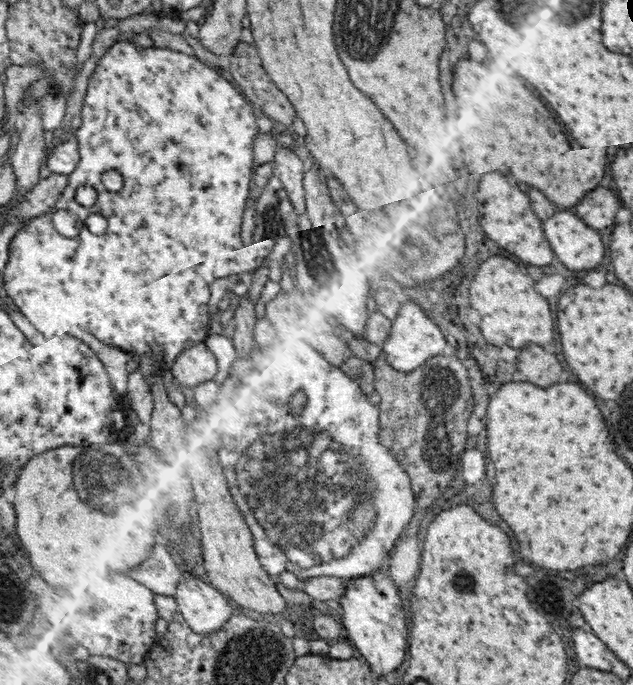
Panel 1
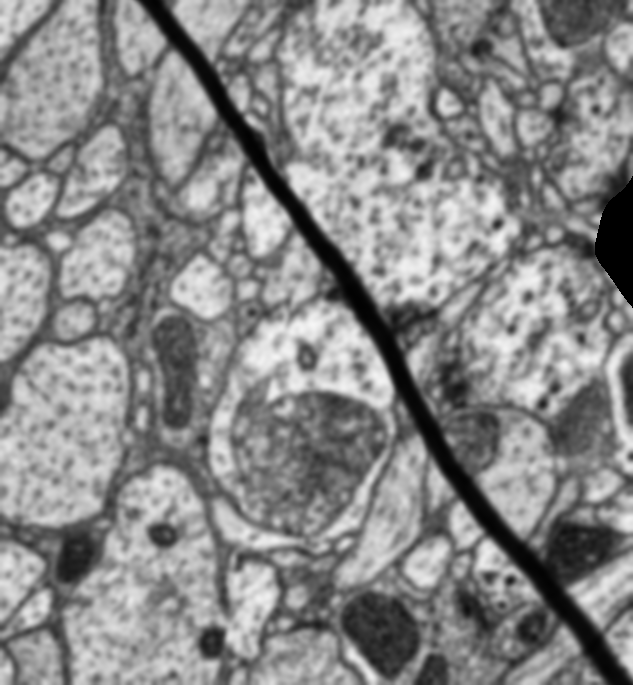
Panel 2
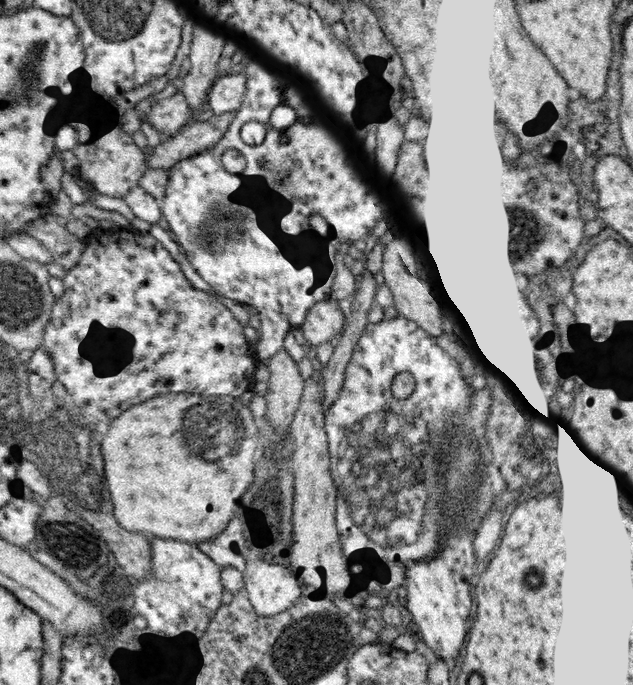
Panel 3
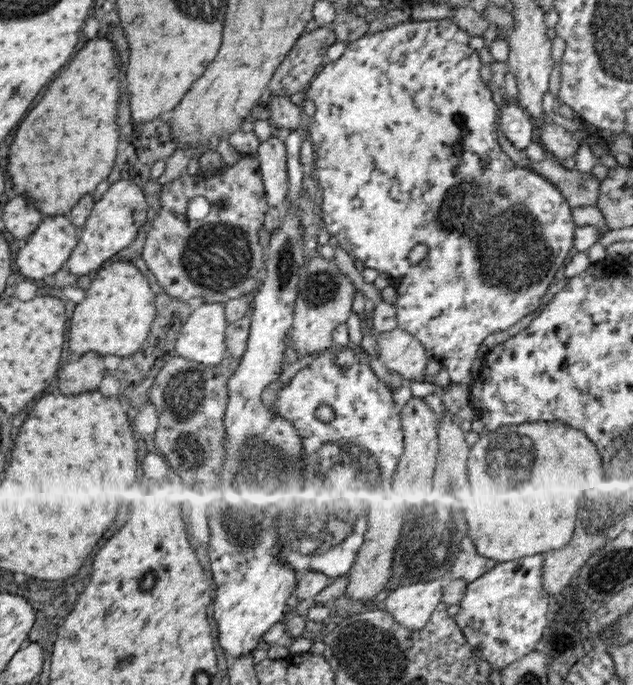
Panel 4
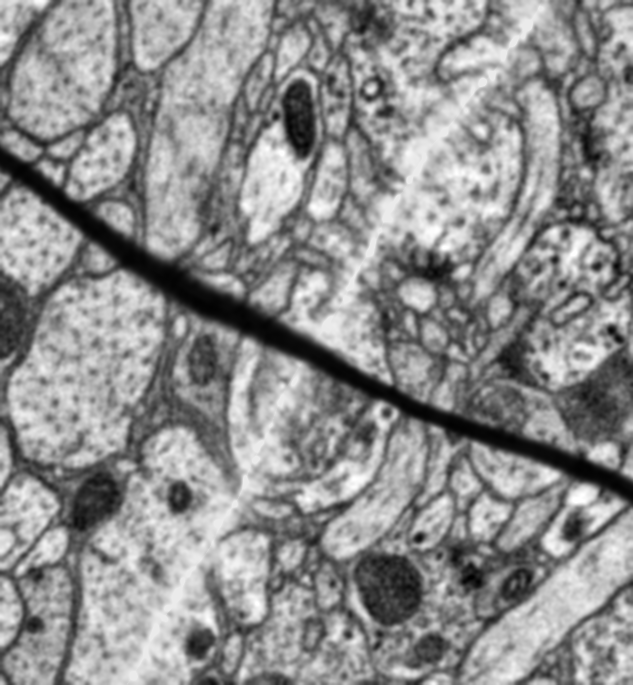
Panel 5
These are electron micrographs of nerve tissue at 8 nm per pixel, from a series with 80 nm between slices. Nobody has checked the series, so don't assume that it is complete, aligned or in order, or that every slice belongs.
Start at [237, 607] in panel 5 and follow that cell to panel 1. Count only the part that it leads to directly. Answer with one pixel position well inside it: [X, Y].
[372, 616]

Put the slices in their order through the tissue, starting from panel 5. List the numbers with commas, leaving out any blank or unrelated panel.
5, 2, 1, 3, 4

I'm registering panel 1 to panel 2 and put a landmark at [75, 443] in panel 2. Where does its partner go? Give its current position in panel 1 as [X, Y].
[541, 486]

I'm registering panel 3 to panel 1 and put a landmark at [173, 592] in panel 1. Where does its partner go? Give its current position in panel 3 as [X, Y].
[243, 571]

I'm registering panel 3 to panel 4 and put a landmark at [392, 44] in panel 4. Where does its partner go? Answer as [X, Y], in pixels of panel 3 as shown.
[289, 20]

